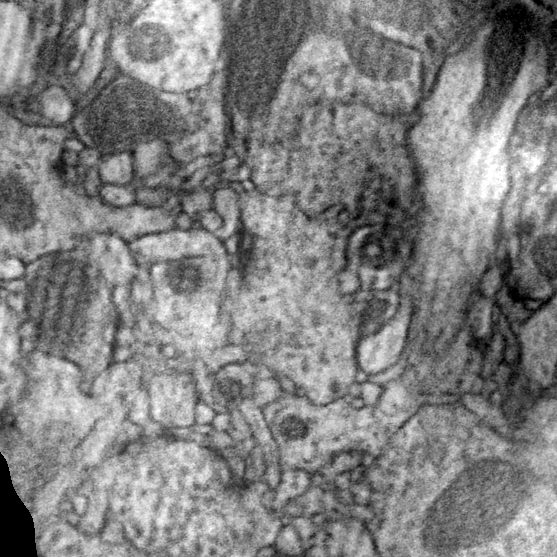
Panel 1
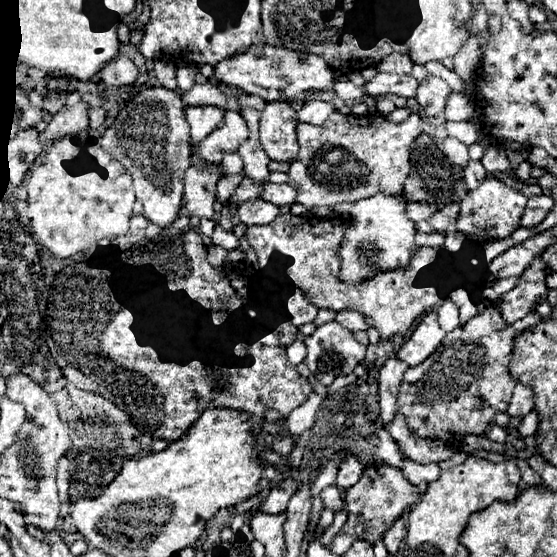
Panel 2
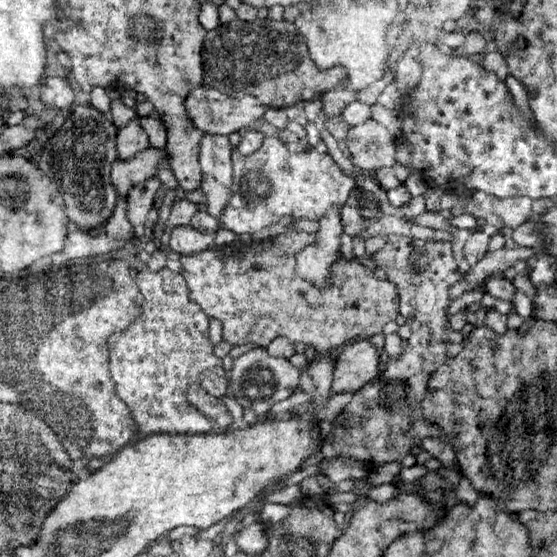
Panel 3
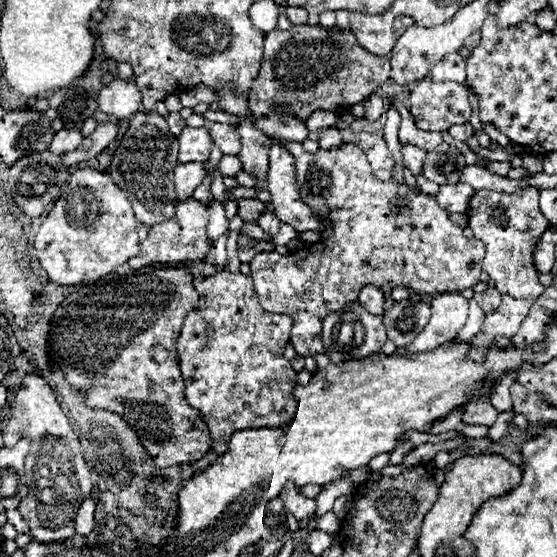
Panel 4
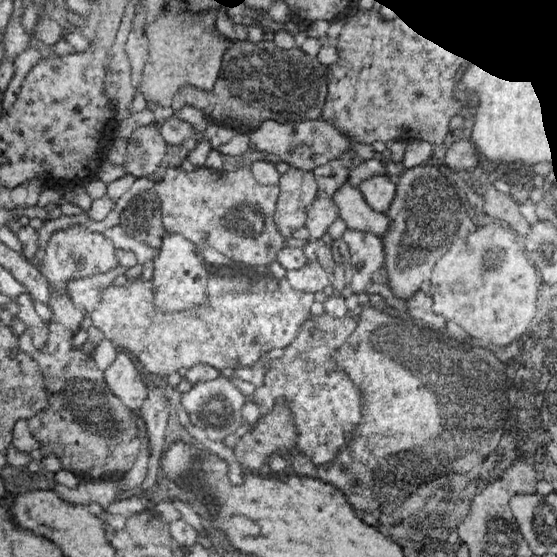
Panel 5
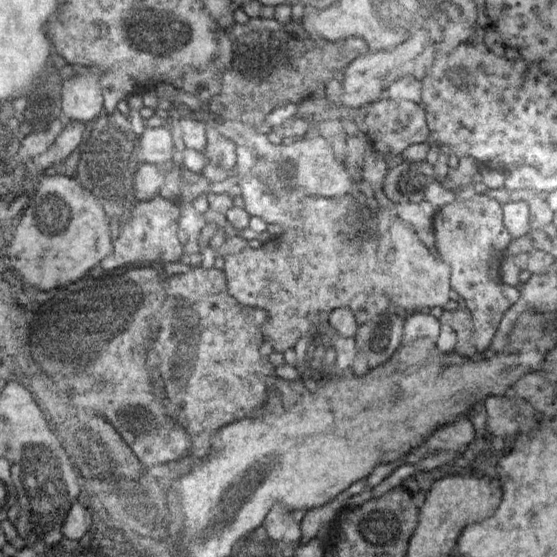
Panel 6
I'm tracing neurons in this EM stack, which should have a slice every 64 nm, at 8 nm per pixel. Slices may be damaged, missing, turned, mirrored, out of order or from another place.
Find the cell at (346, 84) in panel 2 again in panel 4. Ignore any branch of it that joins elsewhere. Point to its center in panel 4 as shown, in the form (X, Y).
(320, 121)

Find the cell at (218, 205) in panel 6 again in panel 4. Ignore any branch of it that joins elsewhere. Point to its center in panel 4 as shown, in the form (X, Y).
(250, 210)

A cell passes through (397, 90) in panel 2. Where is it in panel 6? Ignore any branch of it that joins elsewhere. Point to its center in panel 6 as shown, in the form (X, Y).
(408, 87)

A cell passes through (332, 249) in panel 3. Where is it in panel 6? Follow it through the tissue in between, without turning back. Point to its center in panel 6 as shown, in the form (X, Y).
(375, 170)

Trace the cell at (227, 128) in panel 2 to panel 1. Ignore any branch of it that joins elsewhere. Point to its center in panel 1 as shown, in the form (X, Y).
(148, 156)

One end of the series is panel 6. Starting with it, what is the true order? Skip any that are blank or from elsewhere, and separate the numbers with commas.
6, 4, 1, 3, 5, 2

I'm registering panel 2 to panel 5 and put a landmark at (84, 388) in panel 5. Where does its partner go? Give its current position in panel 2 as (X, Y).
(463, 351)

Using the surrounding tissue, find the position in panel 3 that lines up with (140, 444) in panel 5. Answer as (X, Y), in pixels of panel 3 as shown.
(329, 430)

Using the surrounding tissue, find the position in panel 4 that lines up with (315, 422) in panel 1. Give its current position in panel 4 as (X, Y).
(499, 237)

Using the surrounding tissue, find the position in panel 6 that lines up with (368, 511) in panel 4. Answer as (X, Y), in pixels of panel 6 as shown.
(352, 535)

